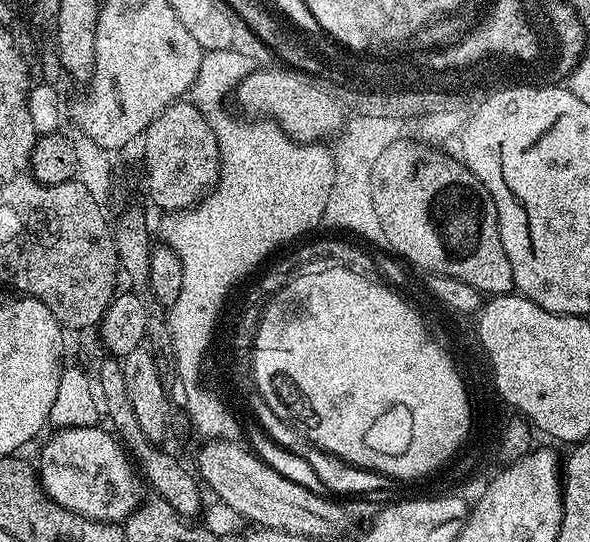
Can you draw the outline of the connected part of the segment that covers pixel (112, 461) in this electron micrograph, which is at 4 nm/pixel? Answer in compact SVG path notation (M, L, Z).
M95 425L57 429L45 442L36 469L44 492L64 509L91 520L120 524L140 504L143 483L123 445L105 430Z

